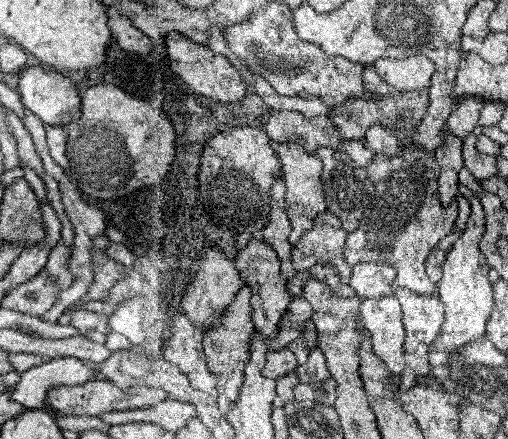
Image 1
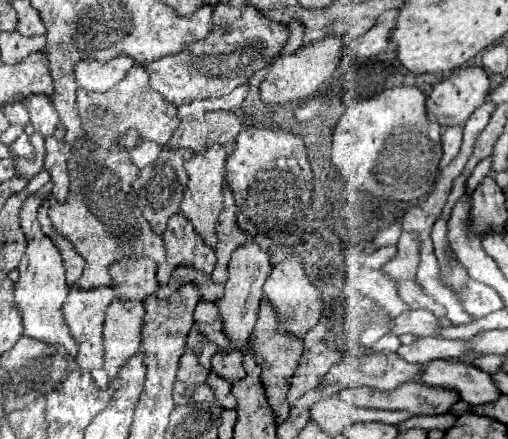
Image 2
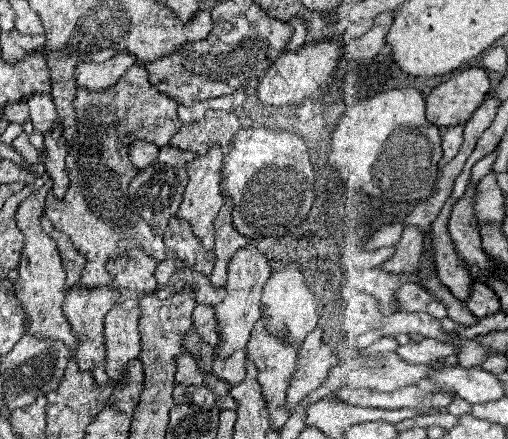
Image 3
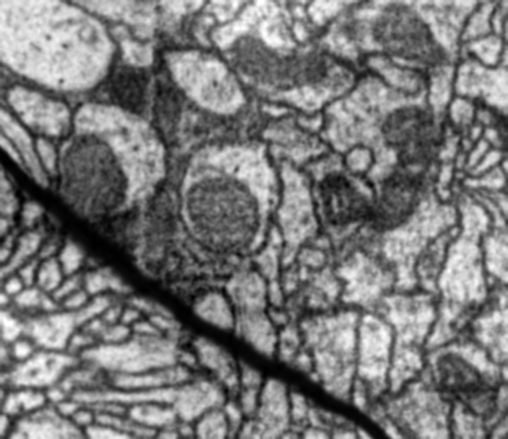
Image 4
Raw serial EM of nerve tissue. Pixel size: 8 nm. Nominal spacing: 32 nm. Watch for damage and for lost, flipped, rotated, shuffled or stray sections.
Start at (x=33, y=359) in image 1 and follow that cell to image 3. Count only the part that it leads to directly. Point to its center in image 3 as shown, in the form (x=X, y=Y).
(x=496, y=365)

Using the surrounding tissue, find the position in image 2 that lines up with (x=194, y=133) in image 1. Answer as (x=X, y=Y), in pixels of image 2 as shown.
(x=313, y=133)

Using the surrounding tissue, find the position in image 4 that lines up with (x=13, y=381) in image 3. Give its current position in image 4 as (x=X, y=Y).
(x=487, y=389)

